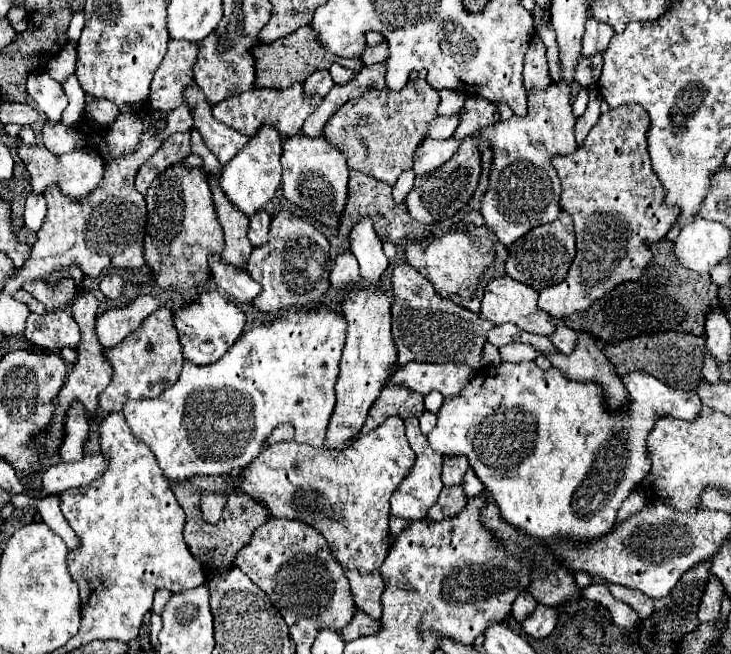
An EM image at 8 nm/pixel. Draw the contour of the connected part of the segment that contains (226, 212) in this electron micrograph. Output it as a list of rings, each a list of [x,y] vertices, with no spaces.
[[[211,177],[209,185],[213,191],[217,219],[219,219],[219,225],[223,227],[223,233],[225,233],[225,253],[221,257],[227,265],[233,265],[237,269],[245,269],[249,255],[253,251],[253,245],[247,239],[249,219],[243,213],[237,213],[237,209],[233,209],[233,205],[229,205],[227,197],[221,193],[219,177]]]

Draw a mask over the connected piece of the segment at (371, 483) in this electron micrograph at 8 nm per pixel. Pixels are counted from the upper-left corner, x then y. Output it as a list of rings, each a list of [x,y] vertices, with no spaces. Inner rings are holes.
[[[389,417],[375,431],[353,441],[343,451],[299,445],[295,441],[269,445],[243,471],[241,489],[249,495],[255,493],[255,499],[265,503],[273,517],[301,519],[303,523],[317,529],[327,539],[333,557],[343,565],[343,569],[357,569],[359,573],[373,573],[383,565],[391,549],[389,497],[399,489],[401,481],[411,473],[413,465],[415,465],[415,453],[409,447],[409,441],[405,437],[403,419]]]

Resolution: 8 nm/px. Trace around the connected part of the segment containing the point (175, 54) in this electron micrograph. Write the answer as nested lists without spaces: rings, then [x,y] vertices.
[[[169,41],[167,55],[157,69],[145,109],[155,109],[167,117],[175,107],[185,105],[185,89],[193,85],[193,65],[199,55],[199,45],[191,41]]]

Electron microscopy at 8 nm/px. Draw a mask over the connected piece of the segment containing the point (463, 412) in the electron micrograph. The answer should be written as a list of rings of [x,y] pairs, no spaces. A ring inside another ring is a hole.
[[[525,361],[525,363],[501,363],[499,367],[483,367],[477,371],[477,375],[473,377],[473,381],[469,381],[459,395],[455,397],[447,397],[443,407],[437,413],[437,425],[435,429],[427,435],[431,449],[443,453],[443,455],[463,455],[469,461],[469,467],[475,471],[475,475],[479,477],[479,481],[485,485],[485,491],[491,495],[491,499],[499,505],[501,509],[501,519],[505,519],[509,525],[521,529],[525,535],[539,539],[539,541],[569,541],[573,545],[583,545],[589,541],[597,541],[605,535],[609,535],[615,527],[615,517],[617,511],[623,503],[623,499],[627,495],[631,495],[631,491],[641,483],[641,477],[645,477],[645,473],[649,473],[649,457],[645,453],[645,437],[651,431],[653,423],[657,417],[663,415],[671,415],[677,419],[685,419],[691,421],[699,415],[701,411],[701,399],[697,397],[695,391],[677,391],[671,389],[669,385],[665,385],[663,381],[655,379],[653,375],[645,375],[645,373],[629,373],[623,377],[623,383],[629,391],[629,407],[621,413],[605,413],[603,411],[603,389],[599,389],[599,385],[595,383],[573,383],[569,379],[565,379],[561,375],[561,371],[557,369],[549,369],[543,371],[539,369],[533,361]]]

